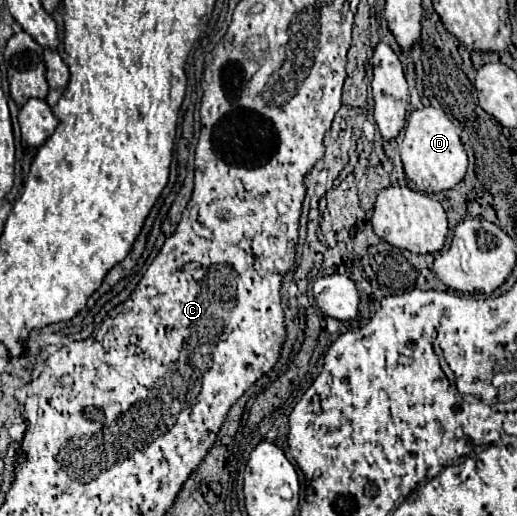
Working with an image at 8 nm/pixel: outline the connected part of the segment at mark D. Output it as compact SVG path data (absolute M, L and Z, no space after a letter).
M425 106L421 110L411 112L405 128L405 138L399 148L405 174L409 180L415 182L417 190L435 194L449 190L463 180L468 168L468 157L461 141L461 134L462 128L455 126L443 110Z

